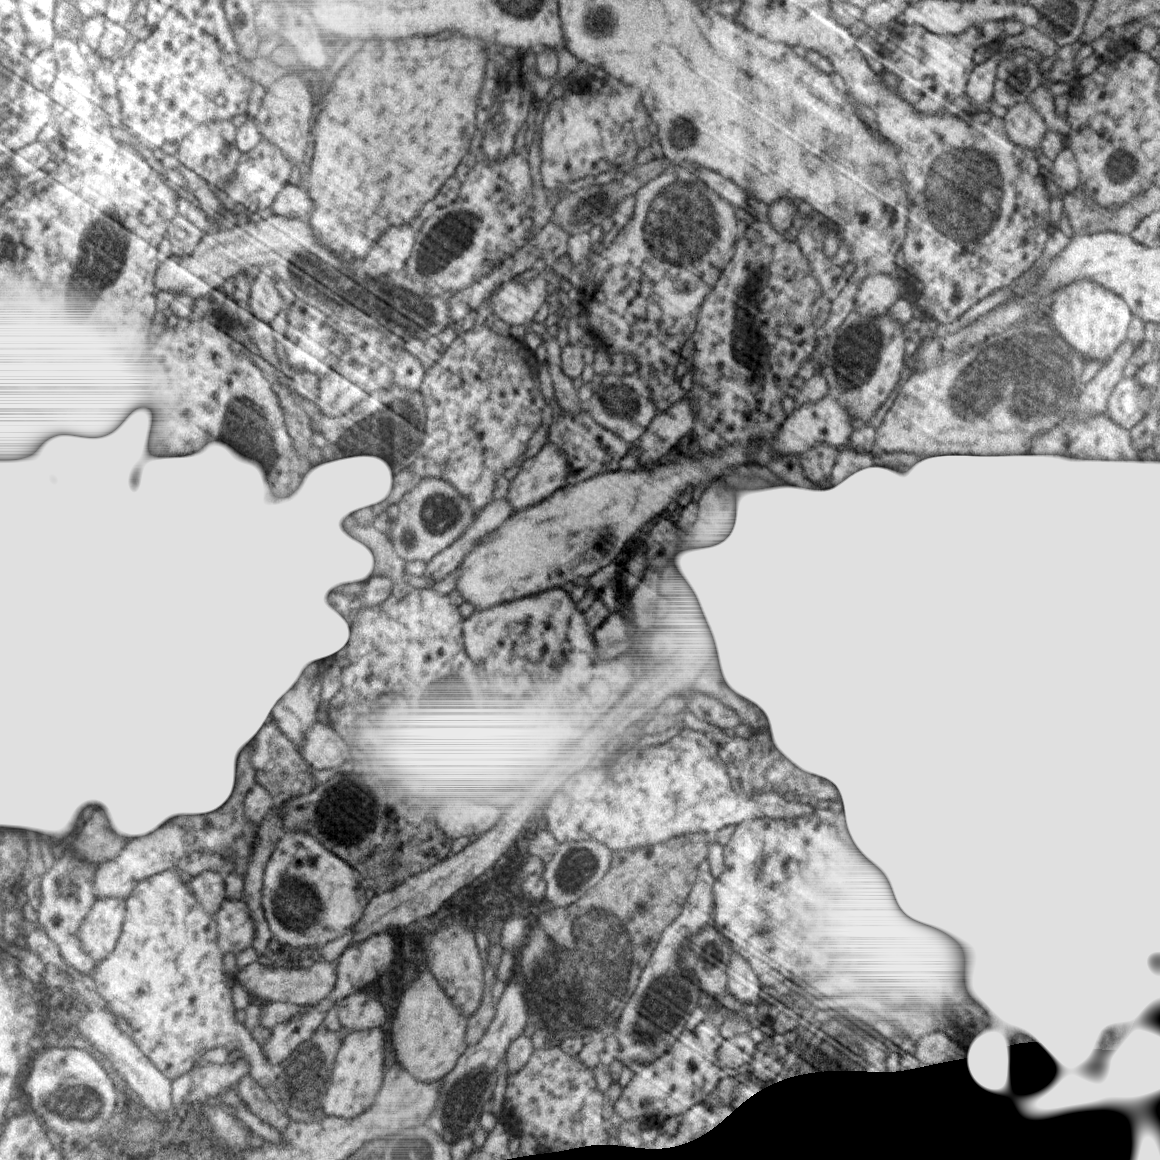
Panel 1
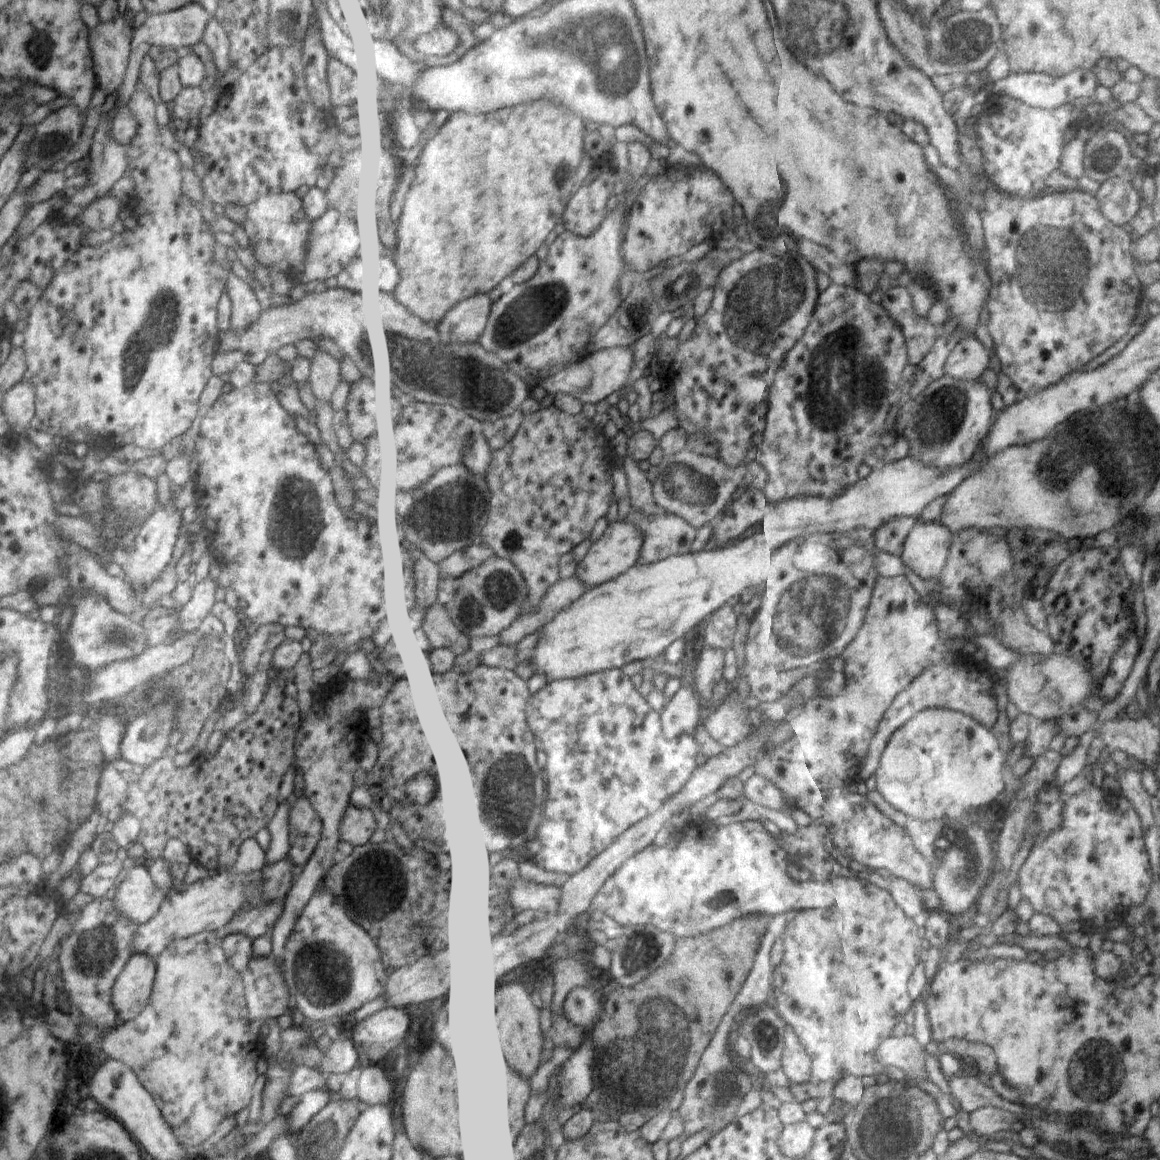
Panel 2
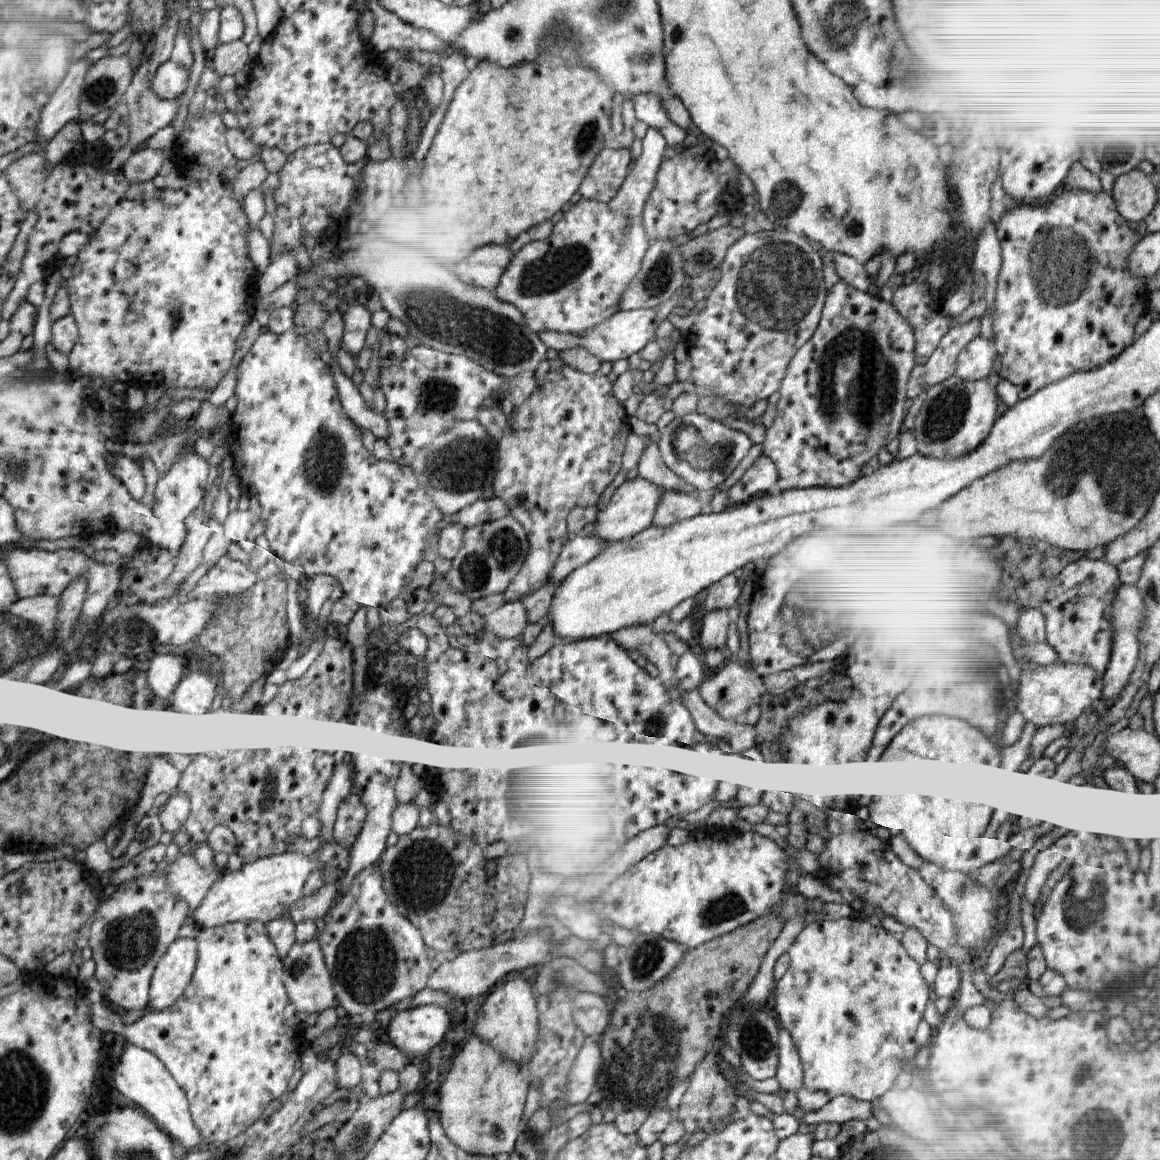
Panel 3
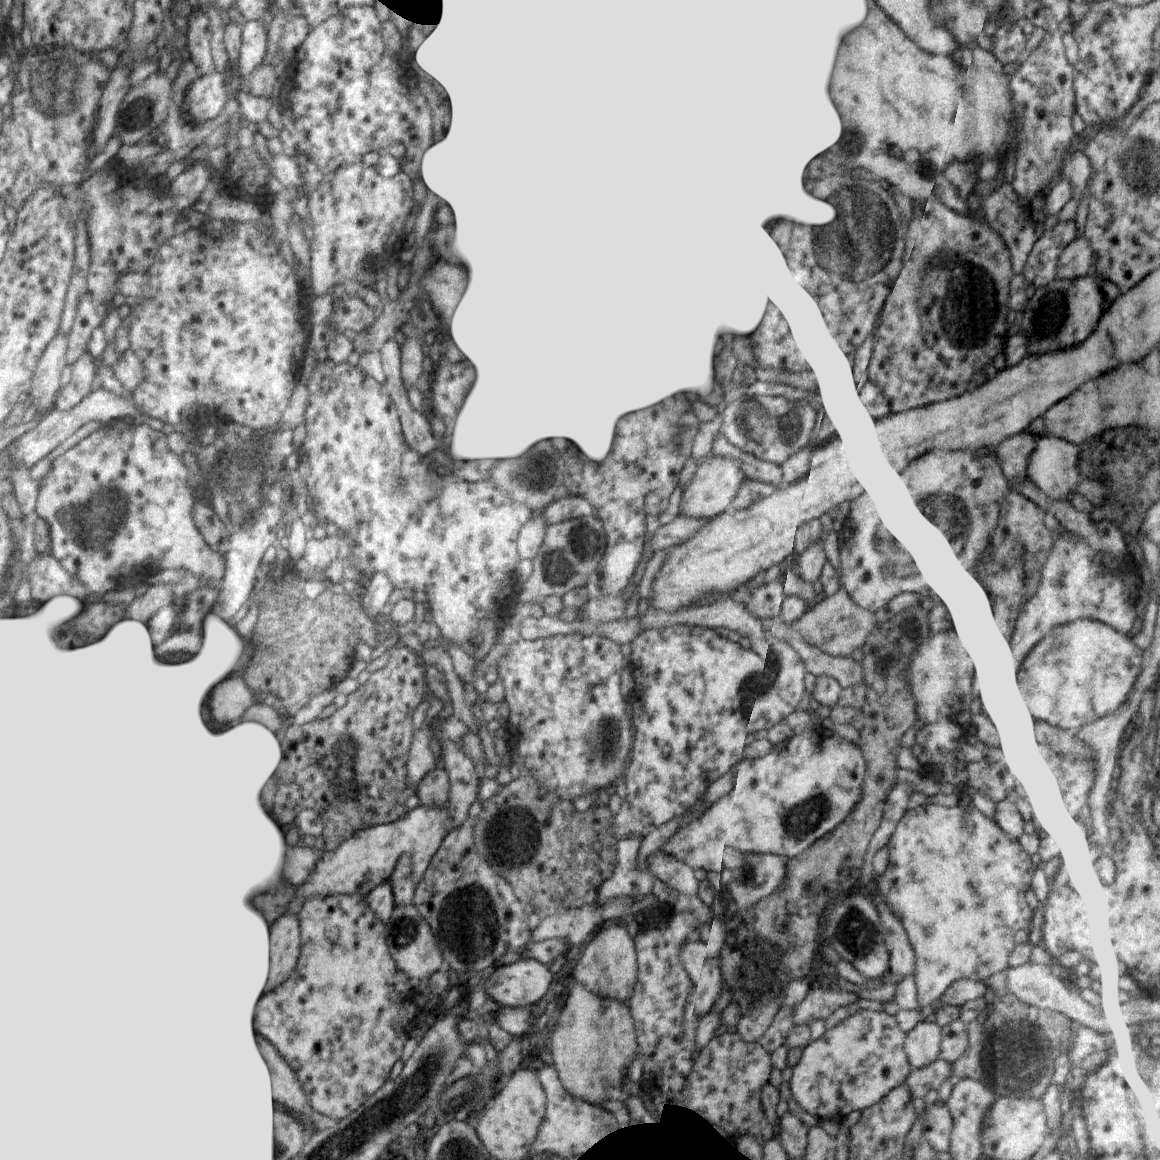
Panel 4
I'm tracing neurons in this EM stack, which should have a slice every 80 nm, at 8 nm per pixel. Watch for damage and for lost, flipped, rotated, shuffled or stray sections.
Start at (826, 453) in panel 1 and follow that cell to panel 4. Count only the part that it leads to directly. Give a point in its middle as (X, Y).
(1014, 452)

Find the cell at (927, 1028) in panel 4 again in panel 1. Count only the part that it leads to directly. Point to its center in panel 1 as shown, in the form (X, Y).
(739, 1051)

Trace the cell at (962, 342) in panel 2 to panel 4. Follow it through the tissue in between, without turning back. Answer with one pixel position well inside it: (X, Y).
(1076, 261)

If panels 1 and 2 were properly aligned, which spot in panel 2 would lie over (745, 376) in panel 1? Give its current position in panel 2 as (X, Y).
(816, 439)

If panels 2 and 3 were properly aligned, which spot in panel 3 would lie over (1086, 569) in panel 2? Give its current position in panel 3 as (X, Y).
(1079, 581)

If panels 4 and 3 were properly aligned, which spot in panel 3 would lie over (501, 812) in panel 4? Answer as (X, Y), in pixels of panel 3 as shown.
(419, 846)

